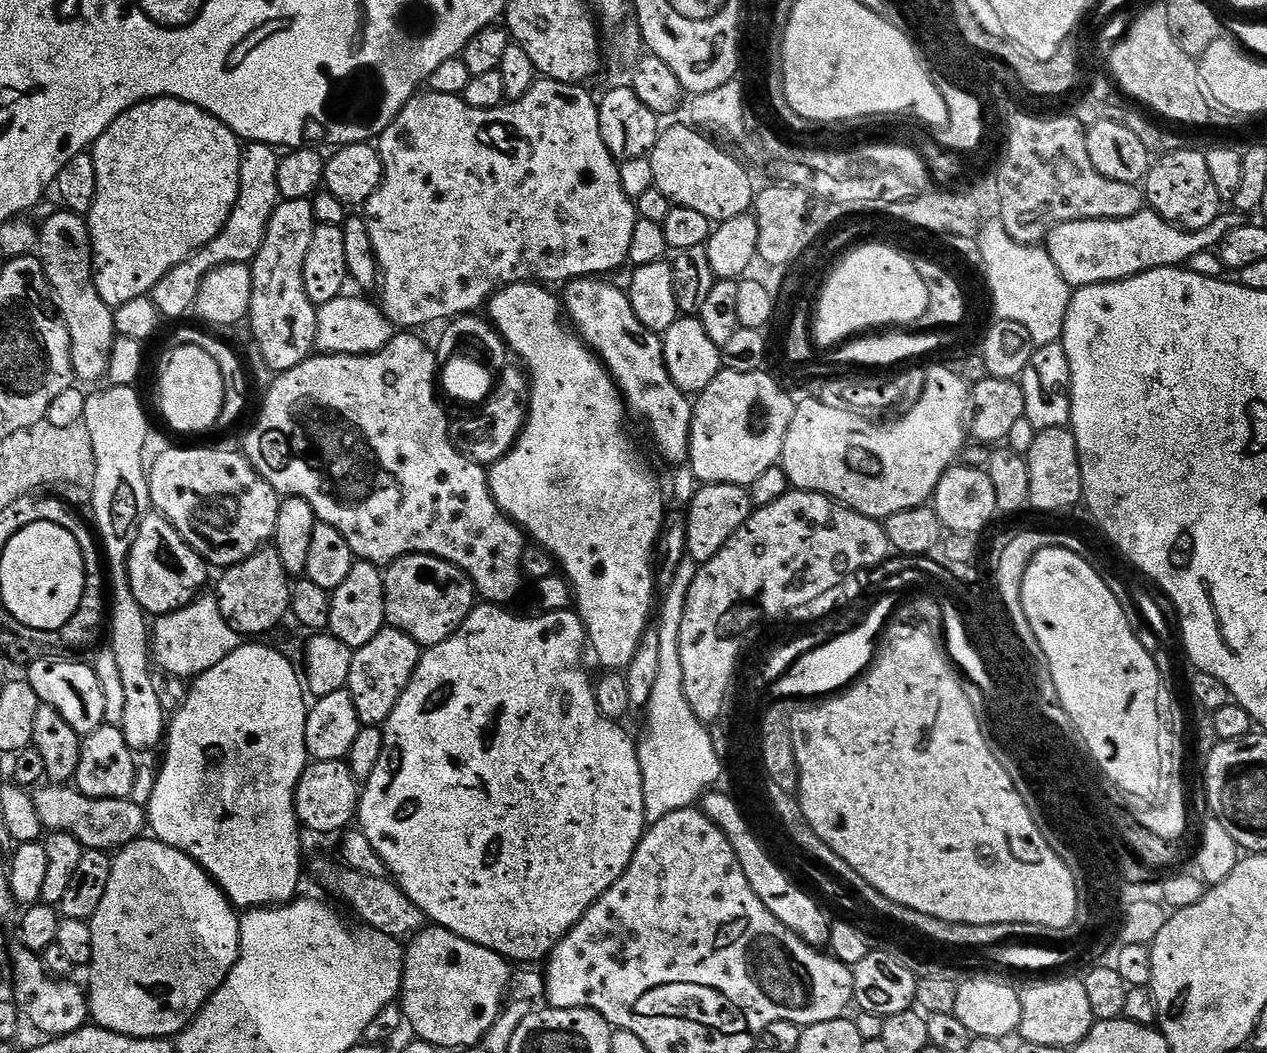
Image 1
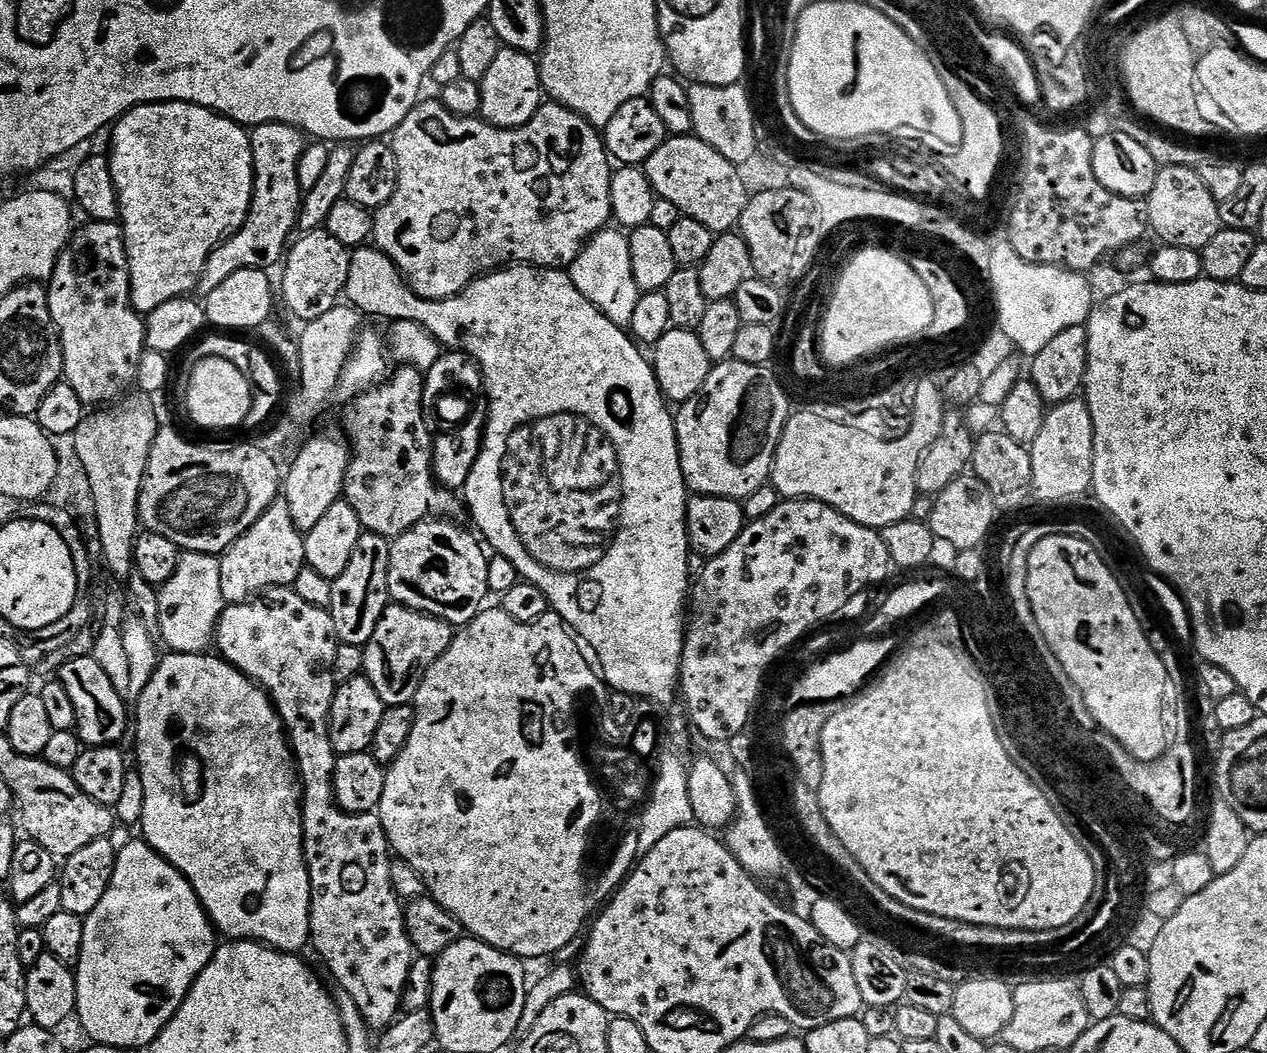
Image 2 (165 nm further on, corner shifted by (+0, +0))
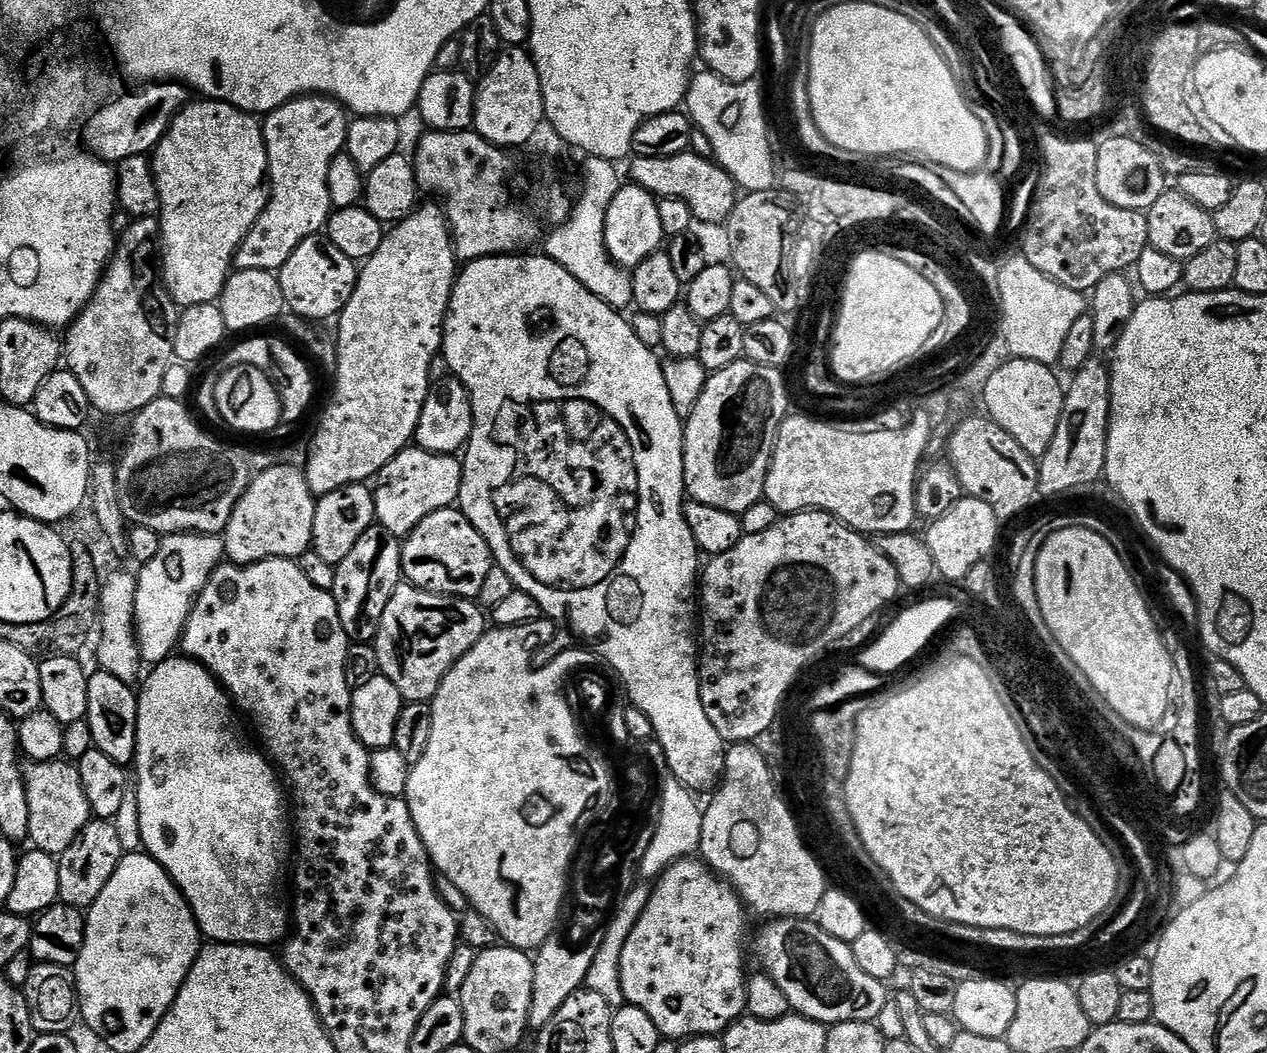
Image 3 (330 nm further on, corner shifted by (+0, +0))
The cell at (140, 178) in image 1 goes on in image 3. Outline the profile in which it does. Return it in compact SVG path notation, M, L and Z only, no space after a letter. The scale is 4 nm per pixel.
M193 99L176 115L150 159L160 199L158 219L164 284L173 302L180 304L181 309L202 303L215 304L233 271L238 246L254 222L258 222L266 203L265 193L261 189L266 184L268 155L261 121L253 113L243 112L225 100Z

